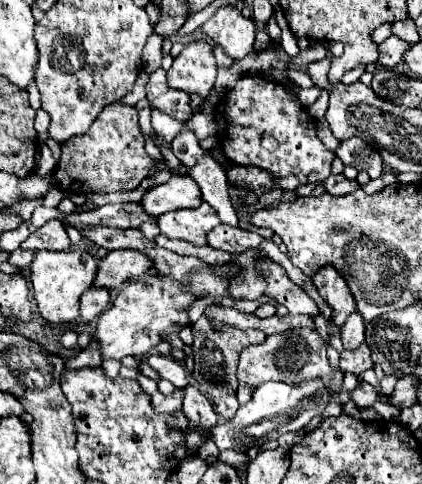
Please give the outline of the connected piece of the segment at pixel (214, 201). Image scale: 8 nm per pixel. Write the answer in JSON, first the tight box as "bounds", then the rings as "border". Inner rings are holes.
{"bounds":[171,130,239,228],"border":[[[187,130],[179,132],[171,142],[171,150],[183,164],[187,164],[187,168],[191,168],[191,178],[199,184],[203,200],[219,212],[223,224],[233,228],[239,226],[239,218],[227,196],[227,174],[207,156],[207,150],[199,146],[197,136]]]}

